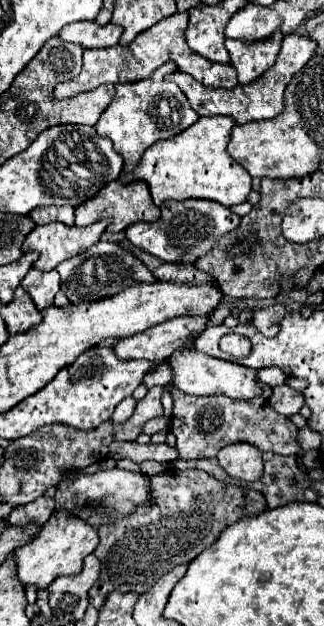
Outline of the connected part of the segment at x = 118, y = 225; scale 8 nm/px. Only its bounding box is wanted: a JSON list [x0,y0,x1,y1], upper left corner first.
[75,180,161,232]

